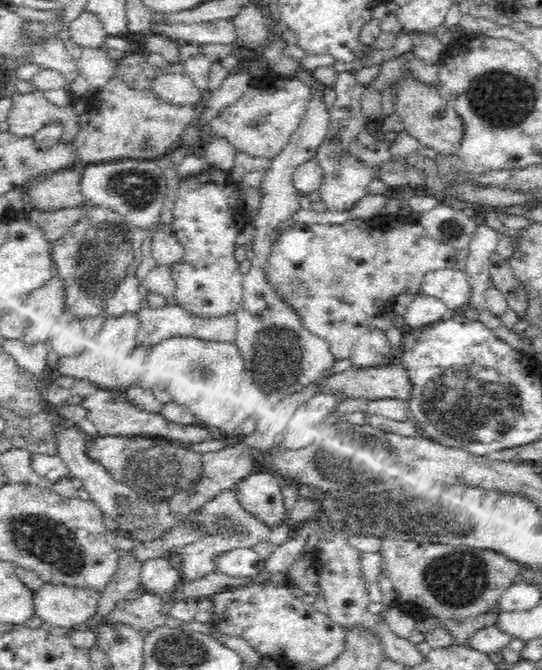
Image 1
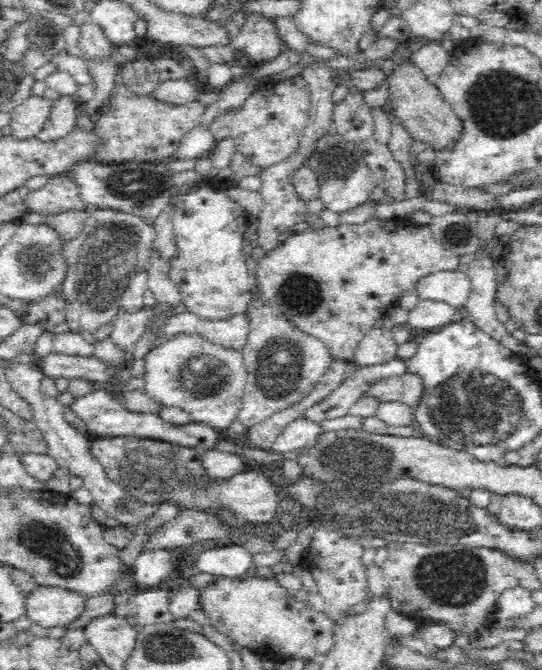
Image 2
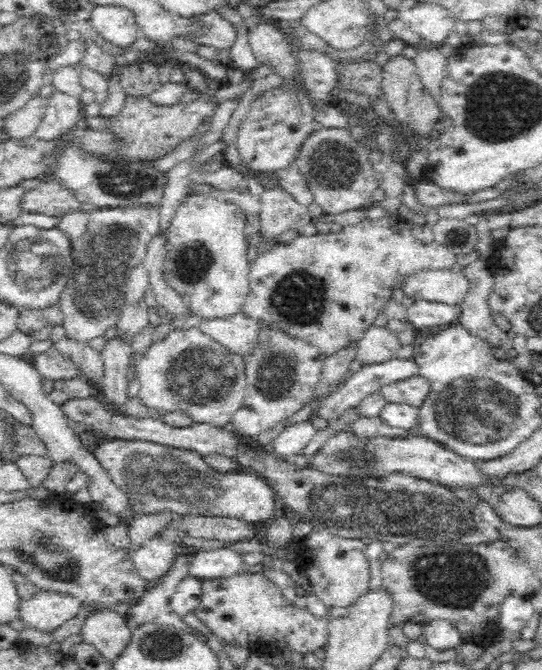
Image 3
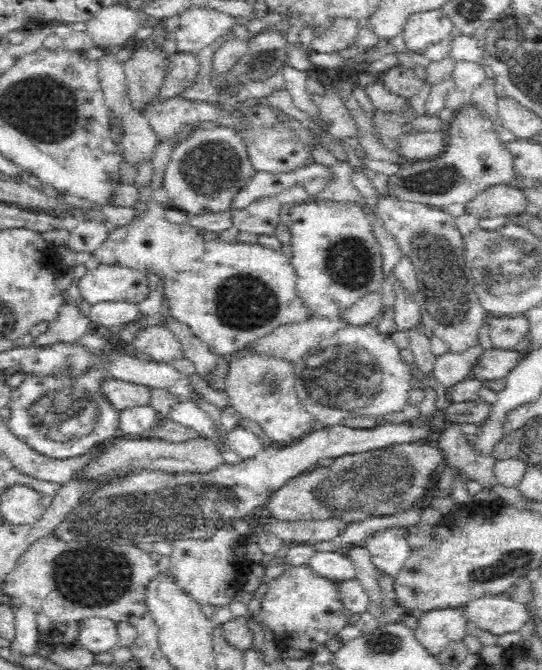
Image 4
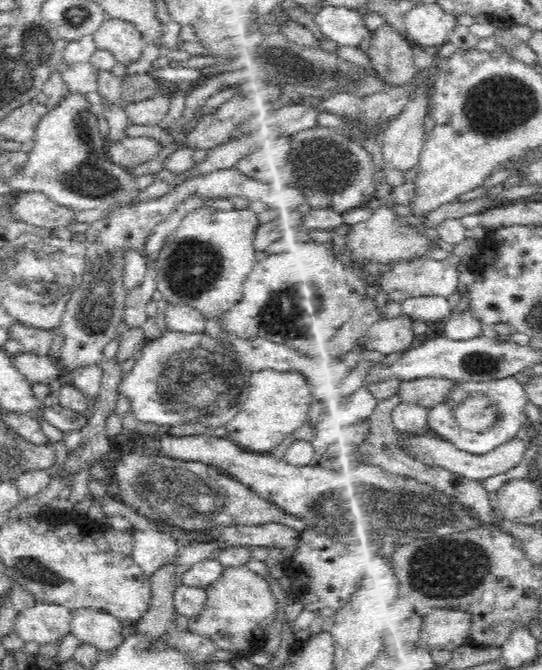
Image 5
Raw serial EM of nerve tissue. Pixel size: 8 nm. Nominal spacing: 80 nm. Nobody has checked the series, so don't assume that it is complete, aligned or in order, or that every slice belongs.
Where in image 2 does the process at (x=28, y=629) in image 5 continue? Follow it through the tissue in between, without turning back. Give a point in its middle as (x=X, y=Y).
(x=50, y=607)

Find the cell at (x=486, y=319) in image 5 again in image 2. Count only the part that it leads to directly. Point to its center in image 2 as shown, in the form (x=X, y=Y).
(x=541, y=299)

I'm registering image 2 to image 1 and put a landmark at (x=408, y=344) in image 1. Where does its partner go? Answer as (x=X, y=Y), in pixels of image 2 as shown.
(x=413, y=346)

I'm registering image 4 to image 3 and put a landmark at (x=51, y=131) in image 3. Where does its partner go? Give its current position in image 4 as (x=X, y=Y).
(x=490, y=131)

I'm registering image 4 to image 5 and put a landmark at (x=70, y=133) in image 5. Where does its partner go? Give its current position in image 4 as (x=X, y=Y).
(x=472, y=128)

